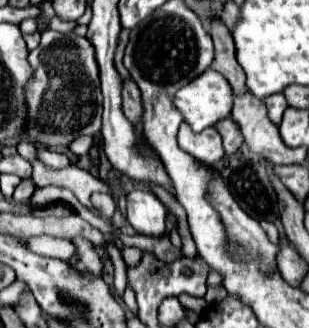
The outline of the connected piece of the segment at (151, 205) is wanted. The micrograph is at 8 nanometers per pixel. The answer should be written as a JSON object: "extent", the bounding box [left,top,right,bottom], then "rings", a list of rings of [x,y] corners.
{"extent":[128,189,166,237],"rings":[[[148,189],[128,193],[128,223],[140,235],[162,237],[166,233],[166,207]]]}

